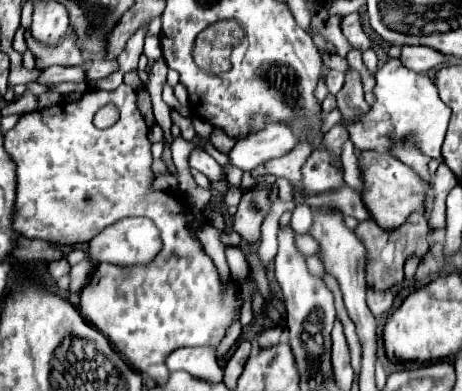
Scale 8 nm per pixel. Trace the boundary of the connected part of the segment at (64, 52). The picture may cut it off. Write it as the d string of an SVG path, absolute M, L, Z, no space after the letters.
M73 29L67 31L65 39L61 39L57 47L45 47L45 43L37 43L31 31L25 33L25 41L27 47L37 55L39 69L47 69L51 65L63 65L63 67L85 65L85 57L81 53L81 47L77 47L77 37L73 35Z

